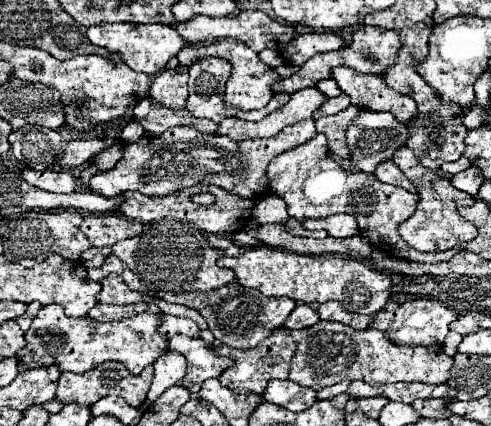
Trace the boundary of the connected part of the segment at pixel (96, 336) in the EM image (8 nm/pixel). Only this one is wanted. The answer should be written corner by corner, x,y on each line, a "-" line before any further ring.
149,303
149,309
143,315
101,323
91,317
67,317
61,305
41,307
25,333
27,345
17,353
19,371
57,365
61,373
85,373
103,361
121,361
131,373
141,373
145,365
155,363
155,359
167,351
167,341
157,335
159,313
161,309

